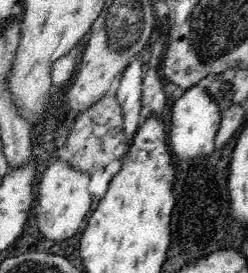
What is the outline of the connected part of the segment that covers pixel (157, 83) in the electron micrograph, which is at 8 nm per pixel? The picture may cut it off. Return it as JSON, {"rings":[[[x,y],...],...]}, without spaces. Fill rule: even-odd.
{"rings":[[[149,66],[143,76],[140,97],[140,116],[145,118],[153,113],[160,116],[163,106],[165,106],[165,96],[163,95],[163,79],[159,74],[159,67]]]}

